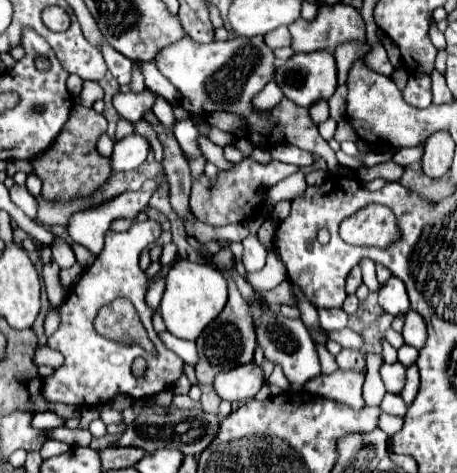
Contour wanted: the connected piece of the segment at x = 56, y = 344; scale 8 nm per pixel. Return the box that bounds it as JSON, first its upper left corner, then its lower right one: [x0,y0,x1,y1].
[44,218,184,407]

